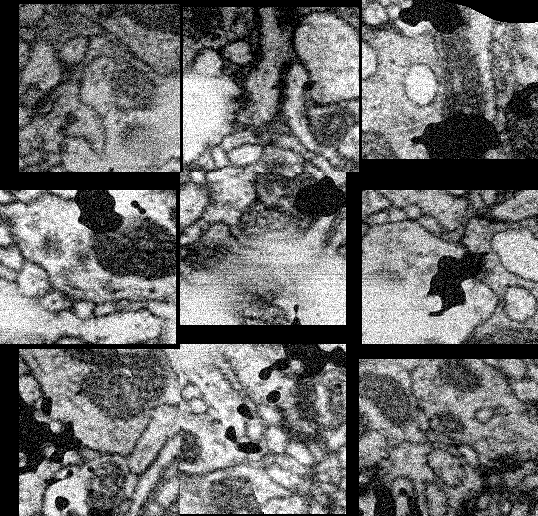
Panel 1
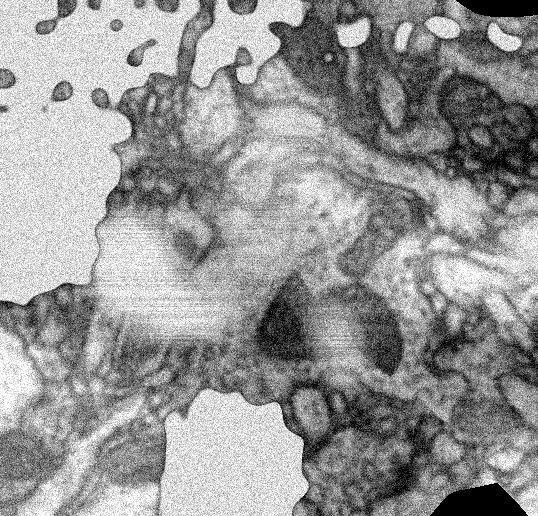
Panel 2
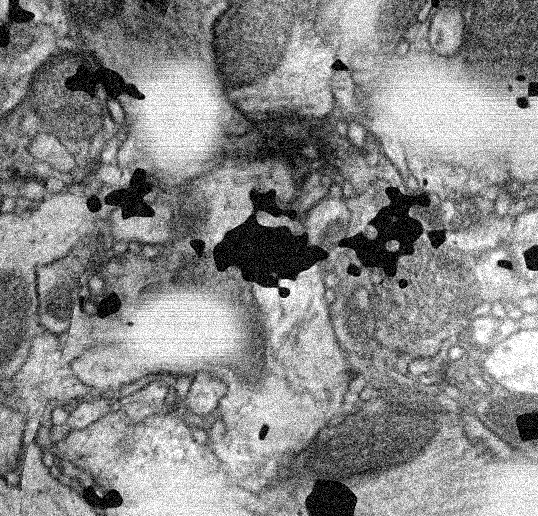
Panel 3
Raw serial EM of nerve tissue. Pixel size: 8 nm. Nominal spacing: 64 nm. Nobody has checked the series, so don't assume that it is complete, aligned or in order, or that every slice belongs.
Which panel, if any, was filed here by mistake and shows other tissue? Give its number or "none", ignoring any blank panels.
1

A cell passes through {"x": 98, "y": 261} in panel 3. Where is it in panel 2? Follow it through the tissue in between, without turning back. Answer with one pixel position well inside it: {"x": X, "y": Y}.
{"x": 509, "y": 329}

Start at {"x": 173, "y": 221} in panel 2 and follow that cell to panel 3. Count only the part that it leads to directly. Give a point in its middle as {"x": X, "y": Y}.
{"x": 327, "y": 225}

